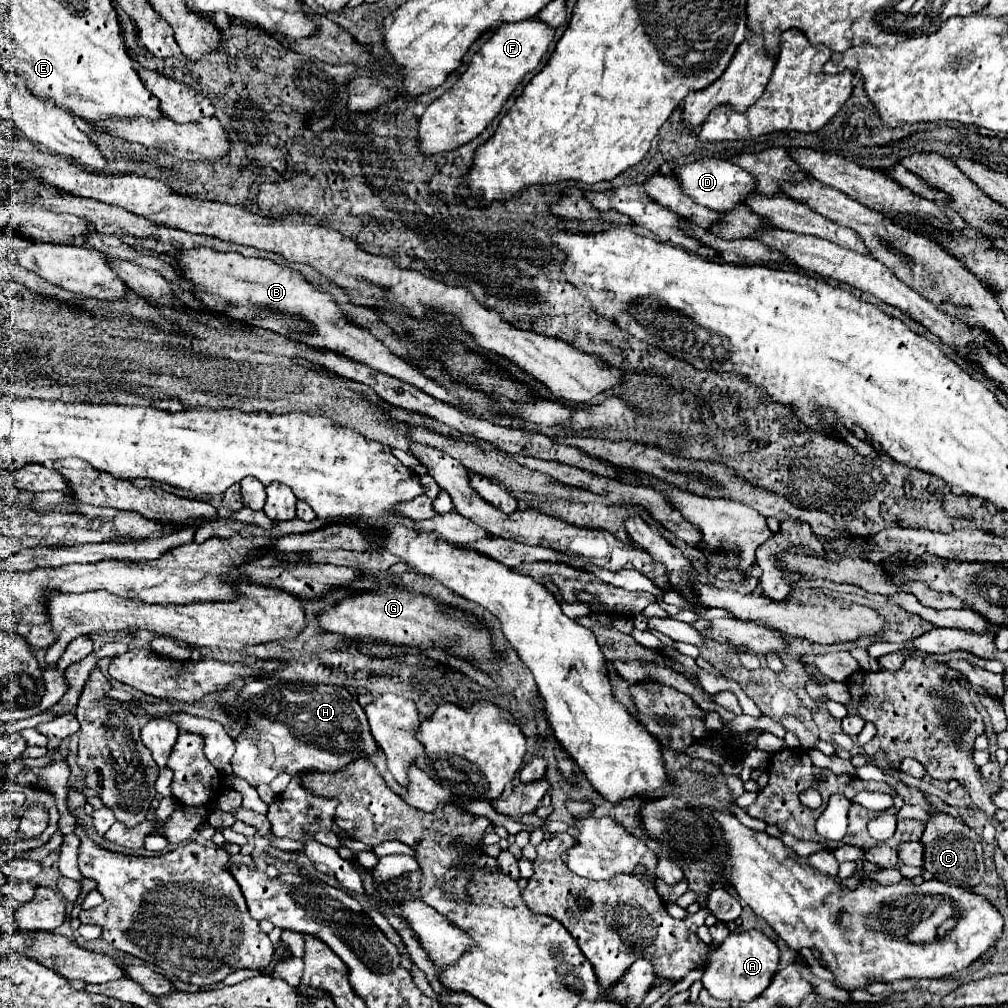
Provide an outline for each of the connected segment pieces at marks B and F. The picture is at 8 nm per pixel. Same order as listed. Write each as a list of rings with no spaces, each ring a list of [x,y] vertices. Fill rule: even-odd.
[[[206,247],[180,253],[178,263],[184,269],[184,277],[194,283],[194,295],[204,303],[206,309],[222,315],[222,295],[232,295],[230,299],[236,299],[236,303],[244,303],[242,309],[250,309],[250,321],[260,329],[280,333],[292,341],[306,343],[312,347],[324,347],[324,349],[338,351],[338,353],[348,355],[354,361],[366,363],[368,367],[374,367],[386,375],[408,381],[410,385],[416,385],[424,393],[428,393],[444,403],[460,407],[458,397],[454,397],[452,393],[438,387],[432,379],[424,377],[408,361],[392,355],[390,349],[382,341],[378,341],[366,329],[362,329],[350,317],[346,317],[336,307],[332,295],[314,289],[304,279],[302,273],[276,265],[270,259],[246,259],[238,253],[218,253],[218,251],[206,249]]]
[[[524,19],[516,23],[500,23],[490,39],[486,39],[468,63],[468,69],[460,79],[420,117],[420,145],[426,155],[436,155],[442,151],[456,149],[476,135],[480,135],[488,123],[498,115],[506,99],[514,93],[516,85],[524,79],[526,73],[534,71],[552,43],[556,27],[548,25],[542,19]]]

